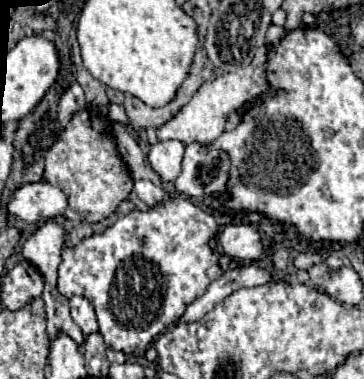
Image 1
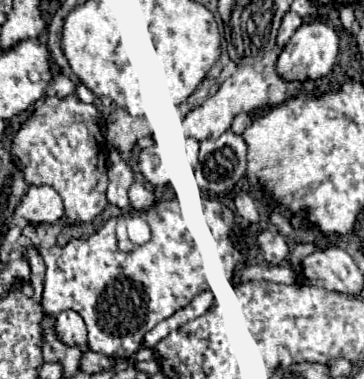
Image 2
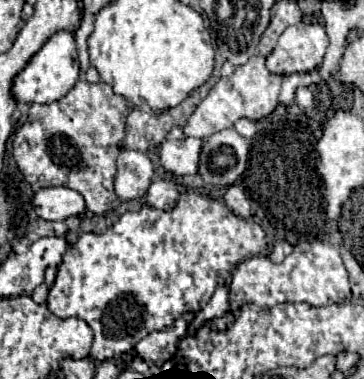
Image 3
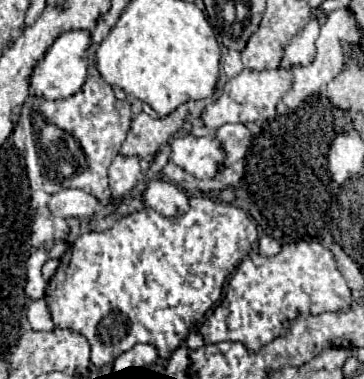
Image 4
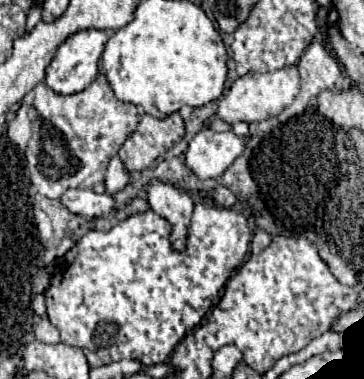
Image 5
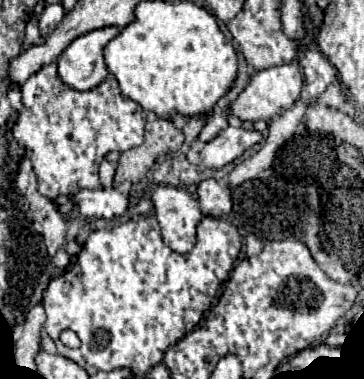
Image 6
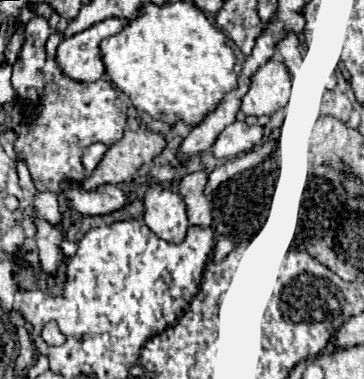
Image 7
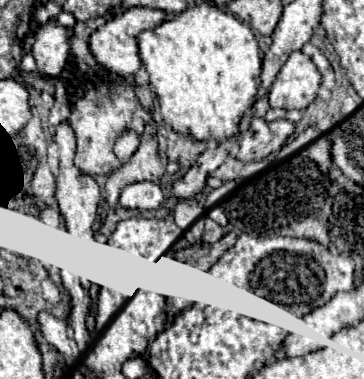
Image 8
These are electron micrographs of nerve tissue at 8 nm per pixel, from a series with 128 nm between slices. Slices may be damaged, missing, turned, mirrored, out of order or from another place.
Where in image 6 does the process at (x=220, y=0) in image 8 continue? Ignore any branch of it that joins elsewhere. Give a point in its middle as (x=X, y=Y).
(x=226, y=0)

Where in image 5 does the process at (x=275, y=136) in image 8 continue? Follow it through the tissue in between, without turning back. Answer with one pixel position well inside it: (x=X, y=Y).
(x=208, y=156)

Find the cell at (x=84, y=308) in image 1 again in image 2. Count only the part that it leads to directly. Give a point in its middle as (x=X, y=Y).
(x=71, y=327)

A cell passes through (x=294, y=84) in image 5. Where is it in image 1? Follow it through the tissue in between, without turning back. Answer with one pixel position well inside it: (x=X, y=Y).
(x=201, y=122)

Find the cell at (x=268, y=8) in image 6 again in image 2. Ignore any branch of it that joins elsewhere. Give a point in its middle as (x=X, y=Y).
(x=291, y=23)

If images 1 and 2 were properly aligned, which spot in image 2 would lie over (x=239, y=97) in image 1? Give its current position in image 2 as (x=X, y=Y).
(x=247, y=95)

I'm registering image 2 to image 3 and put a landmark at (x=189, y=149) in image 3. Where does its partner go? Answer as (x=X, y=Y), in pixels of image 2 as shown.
(x=196, y=147)

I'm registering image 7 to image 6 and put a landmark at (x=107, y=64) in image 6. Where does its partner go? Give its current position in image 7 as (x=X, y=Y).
(x=94, y=62)

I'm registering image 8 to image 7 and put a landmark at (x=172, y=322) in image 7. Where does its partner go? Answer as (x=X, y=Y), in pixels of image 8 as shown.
(x=175, y=332)

